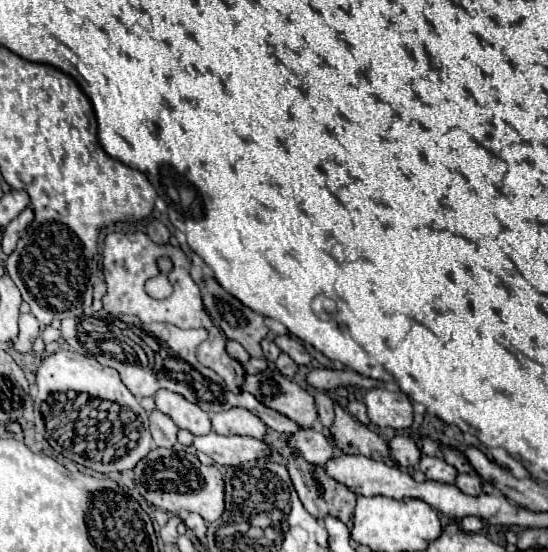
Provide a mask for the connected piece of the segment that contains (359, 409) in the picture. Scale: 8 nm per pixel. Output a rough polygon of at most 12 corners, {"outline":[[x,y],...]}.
{"outline":[[360,400],[346,404],[348,412],[362,424],[370,422],[366,406]]}

